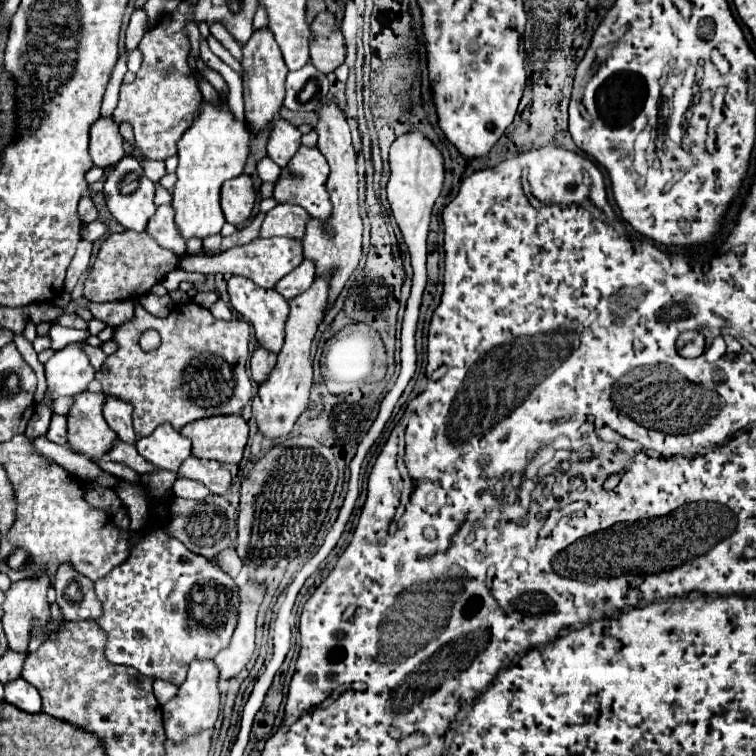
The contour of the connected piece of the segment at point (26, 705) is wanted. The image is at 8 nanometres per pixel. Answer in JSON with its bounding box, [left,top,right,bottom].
[4,678,42,712]

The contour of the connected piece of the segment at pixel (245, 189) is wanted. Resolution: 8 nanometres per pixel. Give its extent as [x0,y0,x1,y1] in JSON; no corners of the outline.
[220,174,256,226]

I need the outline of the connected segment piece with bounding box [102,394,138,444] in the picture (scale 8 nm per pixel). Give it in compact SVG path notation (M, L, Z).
M106 394L106 402L102 408L102 414L110 424L110 428L118 434L122 442L128 442L128 444L134 444L134 440L138 438L132 430L132 408L134 406L130 402L122 398L114 398L110 394Z

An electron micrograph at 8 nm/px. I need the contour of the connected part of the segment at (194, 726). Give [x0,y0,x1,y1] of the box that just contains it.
[162,660,220,744]

